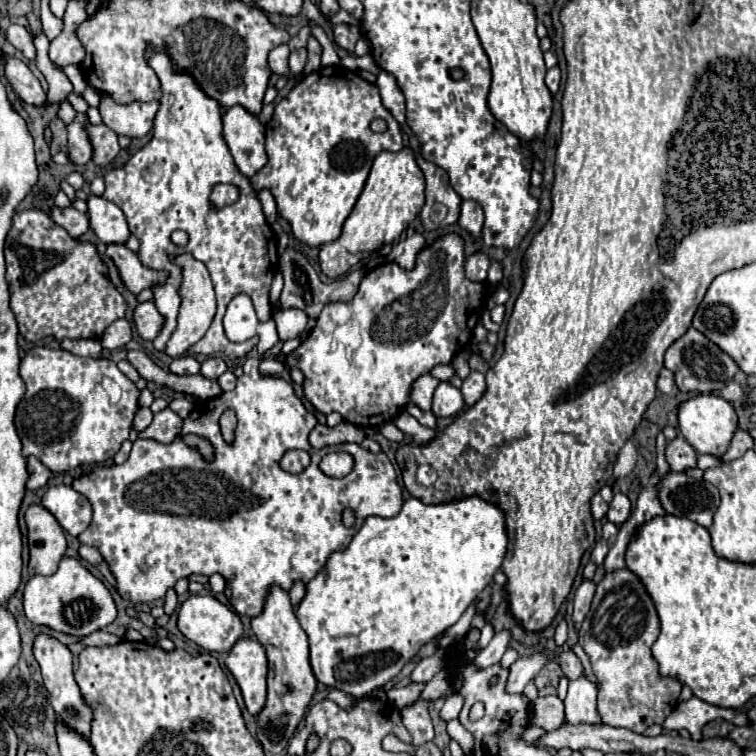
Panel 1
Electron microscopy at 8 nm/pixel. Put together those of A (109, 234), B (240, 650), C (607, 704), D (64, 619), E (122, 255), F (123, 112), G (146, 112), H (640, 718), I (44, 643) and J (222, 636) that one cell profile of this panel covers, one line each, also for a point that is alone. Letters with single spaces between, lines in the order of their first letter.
A
B
C H
D
E
F G
I
J

